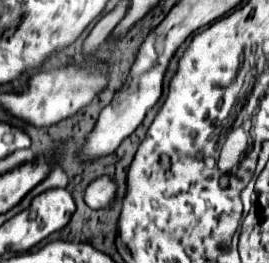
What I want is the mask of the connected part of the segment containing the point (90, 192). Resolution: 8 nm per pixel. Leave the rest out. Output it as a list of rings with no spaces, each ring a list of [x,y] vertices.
[[[99,176],[97,180],[93,180],[87,190],[85,190],[85,202],[89,208],[93,210],[101,210],[101,208],[109,208],[115,200],[117,194],[117,184],[113,178],[109,176]]]

